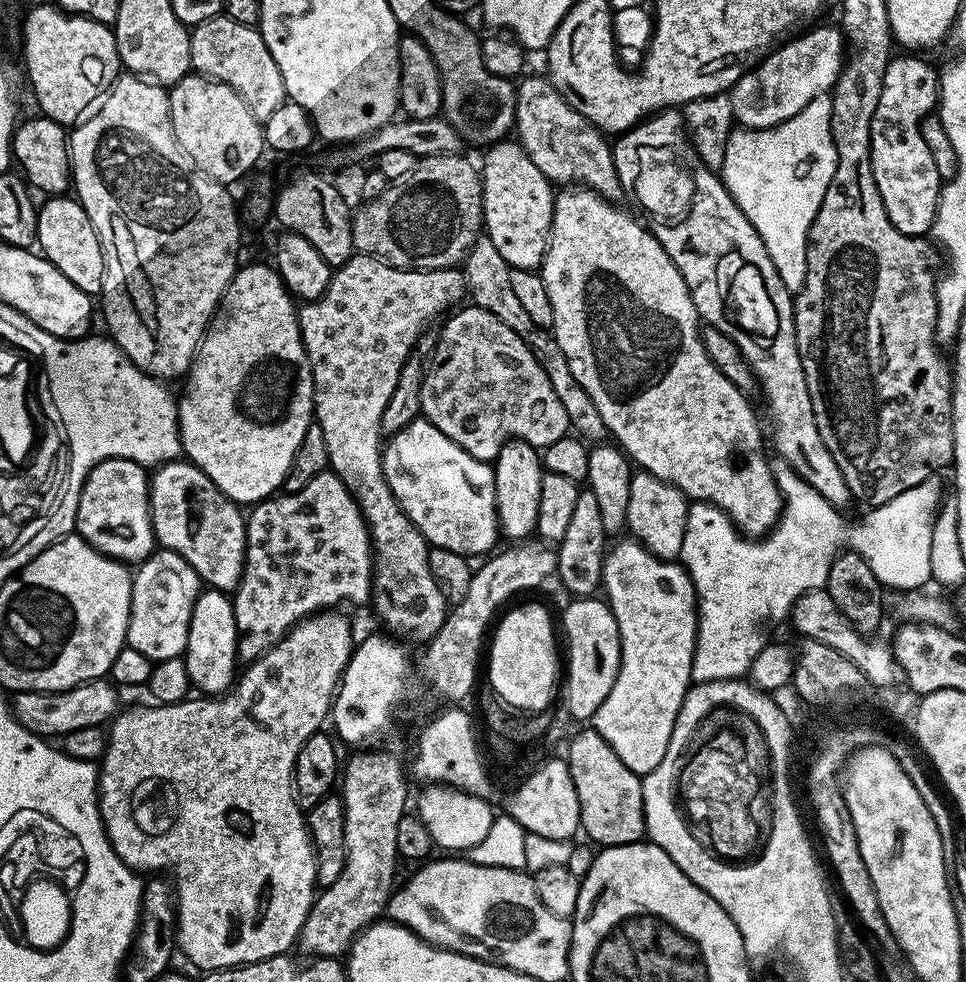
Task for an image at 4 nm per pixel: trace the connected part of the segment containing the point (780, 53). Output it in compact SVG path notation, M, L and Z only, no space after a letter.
M839 27L816 28L797 40L789 39L768 53L730 89L737 125L773 128L794 118L816 96L831 93L846 63L846 41Z

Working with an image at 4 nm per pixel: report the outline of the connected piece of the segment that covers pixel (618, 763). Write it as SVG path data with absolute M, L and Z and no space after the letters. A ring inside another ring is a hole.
M588 726L585 732L580 732L568 744L568 753L566 759L568 761L568 769L570 770L570 778L574 782L574 790L578 794L578 806L580 807L580 826L585 836L593 845L596 846L615 846L618 844L635 844L645 839L644 830L644 799L642 798L642 780L641 777L634 774L634 770L630 770L630 766L626 766L626 762L622 762L622 758L618 758L618 754L614 754L614 750L610 746L610 742L606 742L606 738L602 738L602 734L598 734L596 729Z

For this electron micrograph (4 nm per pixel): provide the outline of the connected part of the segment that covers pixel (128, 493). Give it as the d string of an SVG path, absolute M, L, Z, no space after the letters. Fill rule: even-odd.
M122 458L98 462L98 466L90 470L78 498L75 535L113 560L139 562L152 555L158 543L152 529L149 479L149 473L138 462Z

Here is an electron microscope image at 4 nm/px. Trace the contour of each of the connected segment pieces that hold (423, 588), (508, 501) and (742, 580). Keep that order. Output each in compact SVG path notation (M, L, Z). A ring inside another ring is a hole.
M353 254L341 268L335 269L332 274L330 286L316 300L310 300L301 303L298 308L298 319L300 321L300 337L304 343L304 349L308 355L308 365L312 371L312 411L314 413L314 422L322 426L322 434L326 437L326 454L328 455L328 466L334 475L350 490L354 502L360 507L360 513L364 515L365 522L368 523L368 535L372 538L372 594L370 597L371 607L376 607L376 612L380 615L380 620L385 624L387 631L393 637L408 640L421 640L427 642L438 634L440 627L444 625L444 619L448 617L450 611L450 601L444 592L438 586L438 582L433 578L432 571L428 565L429 543L424 539L419 530L410 522L410 518L401 510L400 504L394 498L390 486L386 482L384 473L384 458L382 455L382 410L386 410L386 402L390 402L390 394L394 394L394 386L398 386L398 374L402 374L402 366L406 358L411 356L416 341L425 335L428 323L435 316L443 317L453 306L459 305L460 299L465 299L466 285L464 283L464 274L459 267L426 269L424 271L412 271L410 269L395 268L387 263L386 260L377 256L367 256Z
M507 440L494 461L494 482L496 483L496 518L501 533L509 536L509 541L524 542L536 531L538 522L538 498L542 498L542 478L545 474L542 456L537 449L531 448L521 440Z
M777 459L772 464L772 475L784 497L784 510L776 527L763 538L749 538L736 531L736 525L720 508L701 500L689 503L686 518L686 534L682 538L682 550L678 560L684 565L696 591L696 653L692 659L692 678L695 683L718 682L719 680L738 680L747 677L752 670L754 658L764 649L766 637L760 631L771 620L780 620L791 613L796 599L803 592L815 592L828 583L830 566L841 552L857 552L874 570L874 578L885 589L897 588L897 593L912 594L924 583L932 580L930 570L930 537L934 535L934 522L940 510L940 501L946 489L940 485L940 476L933 474L918 486L902 490L898 498L877 504L864 520L851 524L841 509L835 508L814 486L810 486L791 468L785 460Z

